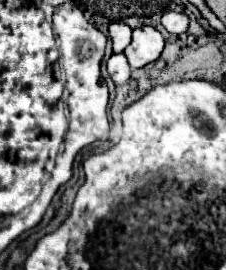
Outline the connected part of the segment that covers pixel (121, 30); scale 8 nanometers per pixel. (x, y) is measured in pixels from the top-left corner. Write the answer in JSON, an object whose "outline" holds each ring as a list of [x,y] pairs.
{"outline":[[[110,23],[108,31],[110,31],[112,45],[114,45],[114,53],[122,53],[132,41],[132,29],[124,23]]]}

